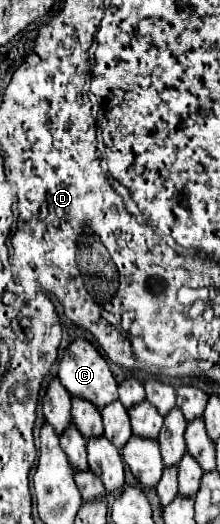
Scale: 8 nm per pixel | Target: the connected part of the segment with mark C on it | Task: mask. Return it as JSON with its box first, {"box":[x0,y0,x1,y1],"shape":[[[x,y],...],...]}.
{"box":[59,340,117,410],"shape":[[[75,340],[67,348],[67,352],[59,364],[59,380],[71,398],[85,398],[87,402],[93,402],[93,406],[97,406],[97,410],[103,410],[109,402],[115,402],[115,398],[117,398],[117,382],[109,370],[107,360],[87,340]]]}

